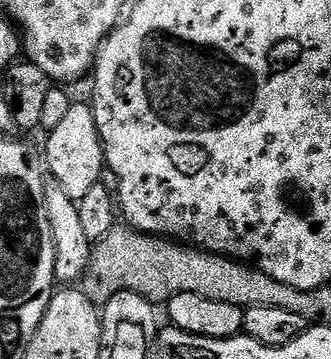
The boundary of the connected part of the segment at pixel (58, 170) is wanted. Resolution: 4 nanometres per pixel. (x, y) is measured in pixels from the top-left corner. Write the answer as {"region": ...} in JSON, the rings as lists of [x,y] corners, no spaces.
{"region":[[[73,103],[70,110],[66,110],[66,118],[62,118],[59,126],[54,126],[52,132],[47,133],[48,160],[46,156],[46,168],[51,179],[57,180],[66,190],[66,194],[72,200],[79,202],[94,190],[94,186],[101,183],[105,175],[106,165],[104,162],[104,147],[98,134],[98,126],[92,117],[92,109],[87,103]]]}

